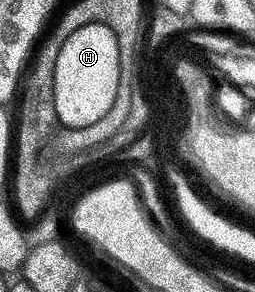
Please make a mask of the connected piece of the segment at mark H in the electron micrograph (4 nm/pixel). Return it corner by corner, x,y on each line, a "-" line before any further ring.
106,24
86,25
78,33
70,33
54,69
53,103
57,120
65,128
93,125
114,105
118,79
118,41

